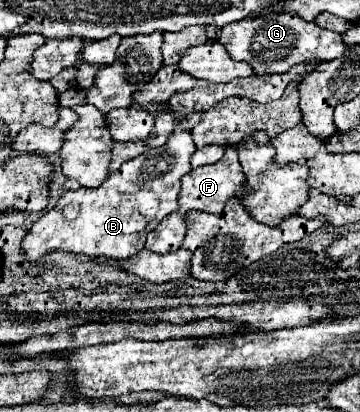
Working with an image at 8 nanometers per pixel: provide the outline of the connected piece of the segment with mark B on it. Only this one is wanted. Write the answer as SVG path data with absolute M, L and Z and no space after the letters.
M179 125L169 135L167 143L149 149L143 155L123 163L109 179L97 187L81 187L77 191L67 191L59 203L47 211L25 235L21 247L27 261L37 261L49 251L63 249L71 253L83 253L89 257L107 259L127 259L137 255L145 247L147 233L169 213L177 211L179 181L191 171L189 157L195 153L195 143L191 133L179 129Z

